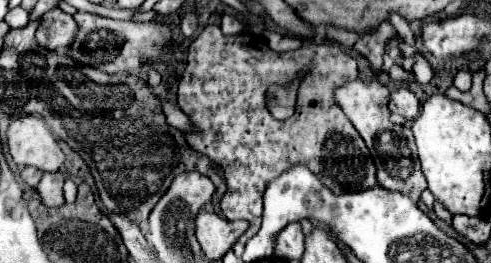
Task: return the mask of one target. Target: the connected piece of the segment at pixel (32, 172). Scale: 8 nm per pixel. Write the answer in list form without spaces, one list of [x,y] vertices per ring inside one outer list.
[[[23,168],[23,170],[21,170],[21,180],[23,180],[27,186],[31,186],[31,188],[37,186],[37,182],[39,182],[41,176],[43,176],[43,172],[39,172],[37,168]]]

